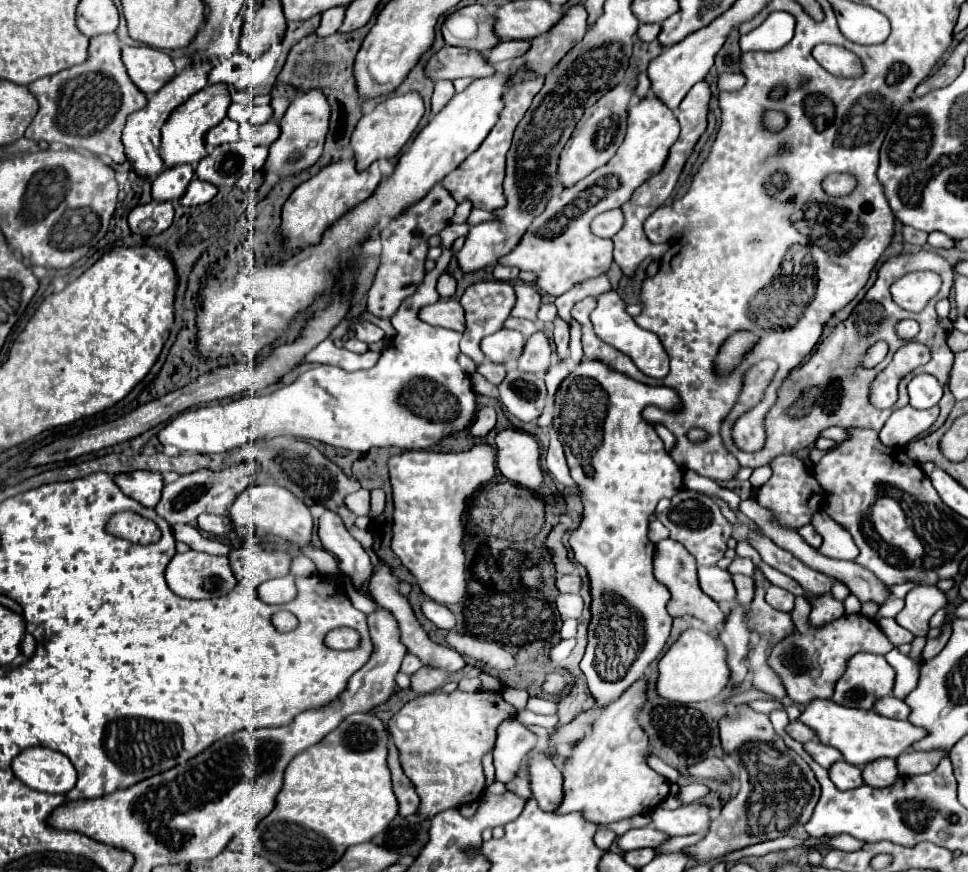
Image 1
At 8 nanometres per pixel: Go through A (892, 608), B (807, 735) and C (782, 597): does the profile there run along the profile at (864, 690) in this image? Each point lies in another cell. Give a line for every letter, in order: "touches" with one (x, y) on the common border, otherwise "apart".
A: apart
B: apart
C: apart

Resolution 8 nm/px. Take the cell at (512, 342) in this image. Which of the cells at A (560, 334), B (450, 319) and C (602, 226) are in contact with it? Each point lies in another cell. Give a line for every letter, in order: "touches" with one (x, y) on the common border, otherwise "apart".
A: apart
B: apart
C: apart

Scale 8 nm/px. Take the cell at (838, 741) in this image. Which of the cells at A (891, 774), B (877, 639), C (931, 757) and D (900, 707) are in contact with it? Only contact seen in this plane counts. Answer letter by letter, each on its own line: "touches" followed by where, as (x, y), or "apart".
A: touches (879, 758)
B: touches (817, 698)
C: touches (904, 752)
D: touches (889, 716)

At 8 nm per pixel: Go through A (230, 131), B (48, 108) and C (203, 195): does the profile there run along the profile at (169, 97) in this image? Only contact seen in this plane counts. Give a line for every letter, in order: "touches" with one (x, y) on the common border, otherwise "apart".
A: apart
B: touches (124, 126)
C: apart

